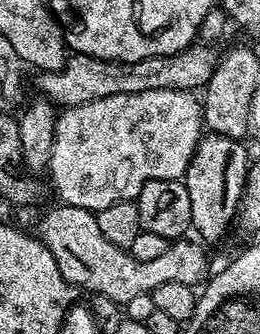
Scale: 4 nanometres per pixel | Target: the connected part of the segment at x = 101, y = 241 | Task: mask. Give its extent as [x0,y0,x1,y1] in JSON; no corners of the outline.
[37,203,208,306]

